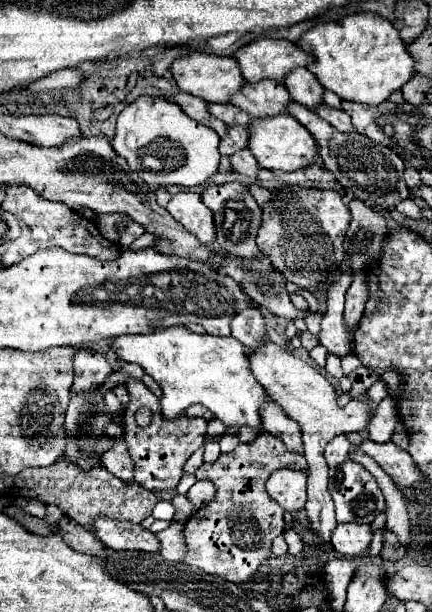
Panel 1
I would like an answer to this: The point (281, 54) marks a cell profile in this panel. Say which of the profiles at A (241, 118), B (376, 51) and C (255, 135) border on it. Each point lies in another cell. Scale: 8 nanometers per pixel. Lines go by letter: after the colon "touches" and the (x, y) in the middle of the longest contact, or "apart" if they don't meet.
A: apart
B: touches (308, 54)
C: apart

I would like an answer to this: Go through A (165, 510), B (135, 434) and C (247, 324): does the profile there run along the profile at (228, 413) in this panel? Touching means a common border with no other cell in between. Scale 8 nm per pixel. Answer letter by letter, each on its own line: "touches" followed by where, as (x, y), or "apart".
A: apart
B: touches (163, 415)
C: touches (238, 340)

